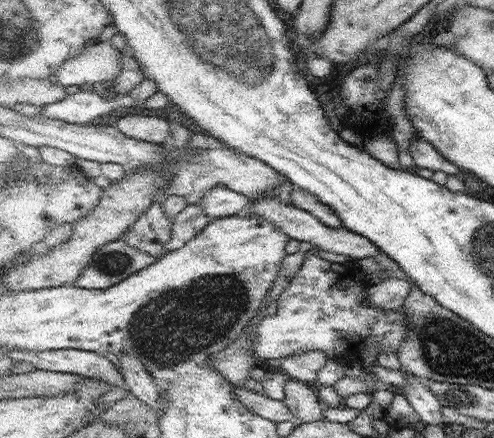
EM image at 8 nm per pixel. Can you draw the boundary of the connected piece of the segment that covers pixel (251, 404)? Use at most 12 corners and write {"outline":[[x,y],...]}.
{"outline":[[236,386],[247,407],[276,422],[298,422],[286,401]]}

